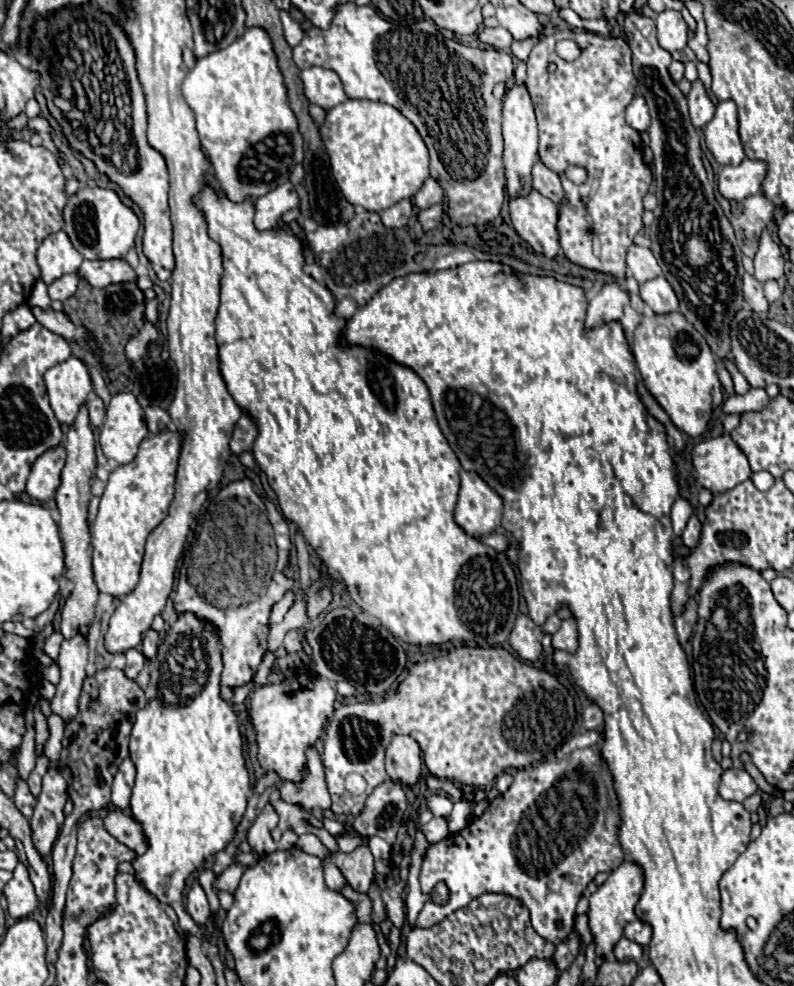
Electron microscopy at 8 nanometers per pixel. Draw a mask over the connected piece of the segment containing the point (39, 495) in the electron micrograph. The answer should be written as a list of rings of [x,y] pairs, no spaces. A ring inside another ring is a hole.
[[[62,443],[52,447],[52,451],[44,451],[44,455],[36,459],[36,463],[32,465],[28,483],[26,483],[26,493],[34,501],[44,503],[54,497],[60,485],[60,473],[64,467],[64,459],[66,459],[66,451]]]

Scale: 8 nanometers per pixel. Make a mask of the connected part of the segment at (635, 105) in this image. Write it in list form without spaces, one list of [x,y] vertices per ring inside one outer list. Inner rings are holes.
[[[642,95],[634,97],[634,101],[628,105],[628,109],[626,109],[626,123],[630,127],[634,127],[636,131],[640,131],[640,133],[648,129],[650,113],[648,113],[648,105],[646,105]]]

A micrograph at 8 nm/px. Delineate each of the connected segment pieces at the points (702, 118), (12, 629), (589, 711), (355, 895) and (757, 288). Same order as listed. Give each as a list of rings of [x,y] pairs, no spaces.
[[[696,79],[692,83],[692,89],[688,93],[688,107],[690,107],[692,123],[698,129],[702,129],[712,119],[712,115],[714,115],[716,107],[714,107],[712,99],[708,97],[708,93],[706,93],[706,89],[704,89],[704,85],[702,85],[700,79]]]
[[[5,622],[2,625],[2,629],[4,632],[20,635],[27,639],[36,638],[36,634],[32,630],[27,629],[21,622]]]
[[[590,703],[590,705],[584,709],[582,727],[584,727],[584,729],[602,729],[602,727],[604,727],[604,713],[600,711],[600,707],[598,707],[596,703]]]
[[[344,885],[344,891],[342,895],[350,901],[356,903],[356,915],[358,915],[358,921],[360,923],[372,923],[370,919],[370,913],[372,913],[372,901],[368,895],[360,895],[358,891],[354,891],[350,885]]]
[[[748,273],[744,275],[744,299],[756,313],[766,313],[768,311],[768,301],[764,297],[762,283],[756,283],[756,279]]]

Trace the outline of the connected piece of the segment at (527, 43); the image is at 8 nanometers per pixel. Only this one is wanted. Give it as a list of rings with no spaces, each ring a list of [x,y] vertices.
[[[528,37],[528,39],[524,39],[524,41],[512,41],[512,55],[516,55],[518,59],[522,59],[522,61],[526,61],[528,59],[528,53],[532,51],[532,47],[536,45],[536,41],[538,41],[540,37]]]

